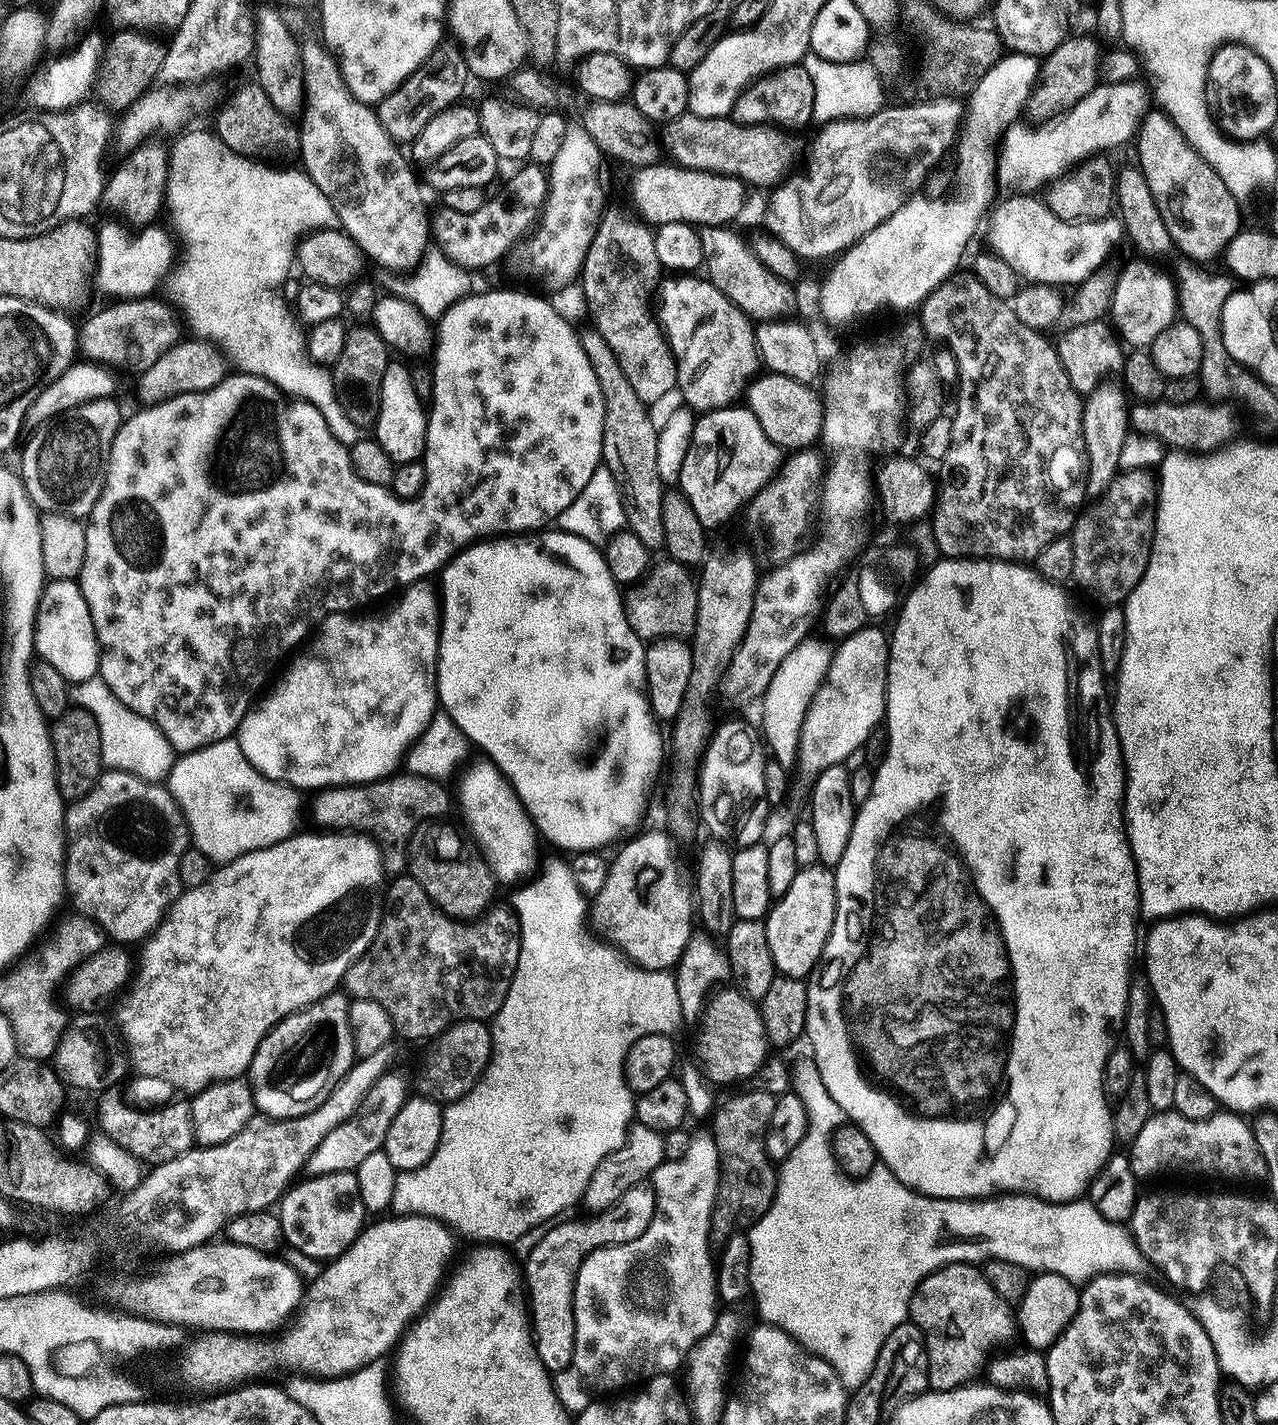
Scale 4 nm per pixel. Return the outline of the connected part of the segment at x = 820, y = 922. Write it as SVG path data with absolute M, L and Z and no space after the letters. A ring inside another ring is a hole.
M817 862L808 867L801 867L794 882L790 882L788 889L779 896L766 913L764 929L770 946L770 954L774 958L779 975L804 978L821 963L824 944L832 932L836 913L836 873L831 867L823 868L822 865L823 863Z

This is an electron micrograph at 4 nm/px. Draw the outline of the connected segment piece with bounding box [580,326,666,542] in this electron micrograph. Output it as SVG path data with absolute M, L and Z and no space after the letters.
M588 326L588 329L583 329L583 331L580 332L580 341L582 342L582 350L586 350L586 358L590 358L590 366L594 366L594 374L598 374L598 386L602 386L602 398L604 399L604 405L606 406L606 414L604 415L604 438L605 441L610 445L610 452L612 455L612 452L614 455L616 455L616 460L618 463L621 464L622 467L624 467L624 478L622 474L622 480L625 484L628 483L628 490L626 486L626 496L627 499L630 501L632 499L632 506L630 502L630 524L631 527L634 526L636 528L635 531L638 533L641 540L648 542L651 541L652 536L652 524L653 528L656 525L659 525L660 523L660 511L662 510L662 502L664 501L664 494L666 491L666 485L662 477L658 474L658 424L657 421L652 421L652 416L650 413L649 405L644 404L642 402L642 398L638 398L638 394L634 394L634 386L630 386L630 378L626 378L626 374L622 370L622 366L618 362L618 358L614 354L614 350L610 350L610 346L606 342L606 338L602 338L602 334L600 332L597 332L595 327Z

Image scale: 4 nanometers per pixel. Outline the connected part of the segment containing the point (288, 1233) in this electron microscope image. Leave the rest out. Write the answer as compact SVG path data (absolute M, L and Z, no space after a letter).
M352 1170L321 1172L309 1177L309 1180L301 1179L293 1183L279 1201L278 1215L284 1231L283 1239L312 1260L331 1262L355 1242L365 1227L366 1213L360 1197L360 1178Z

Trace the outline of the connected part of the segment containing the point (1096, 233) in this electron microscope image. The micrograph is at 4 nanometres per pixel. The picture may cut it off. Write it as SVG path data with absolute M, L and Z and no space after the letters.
M1014 194L1010 200L995 205L991 213L992 218L992 245L991 251L1003 258L1012 267L1017 277L1035 282L1037 285L1061 286L1060 284L1075 284L1080 286L1085 283L1095 272L1105 267L1104 259L1108 252L1116 248L1120 239L1125 239L1126 233L1123 224L1116 218L1102 220L1089 220L1087 222L1073 222L1058 218L1047 203L1044 204L1032 194Z

